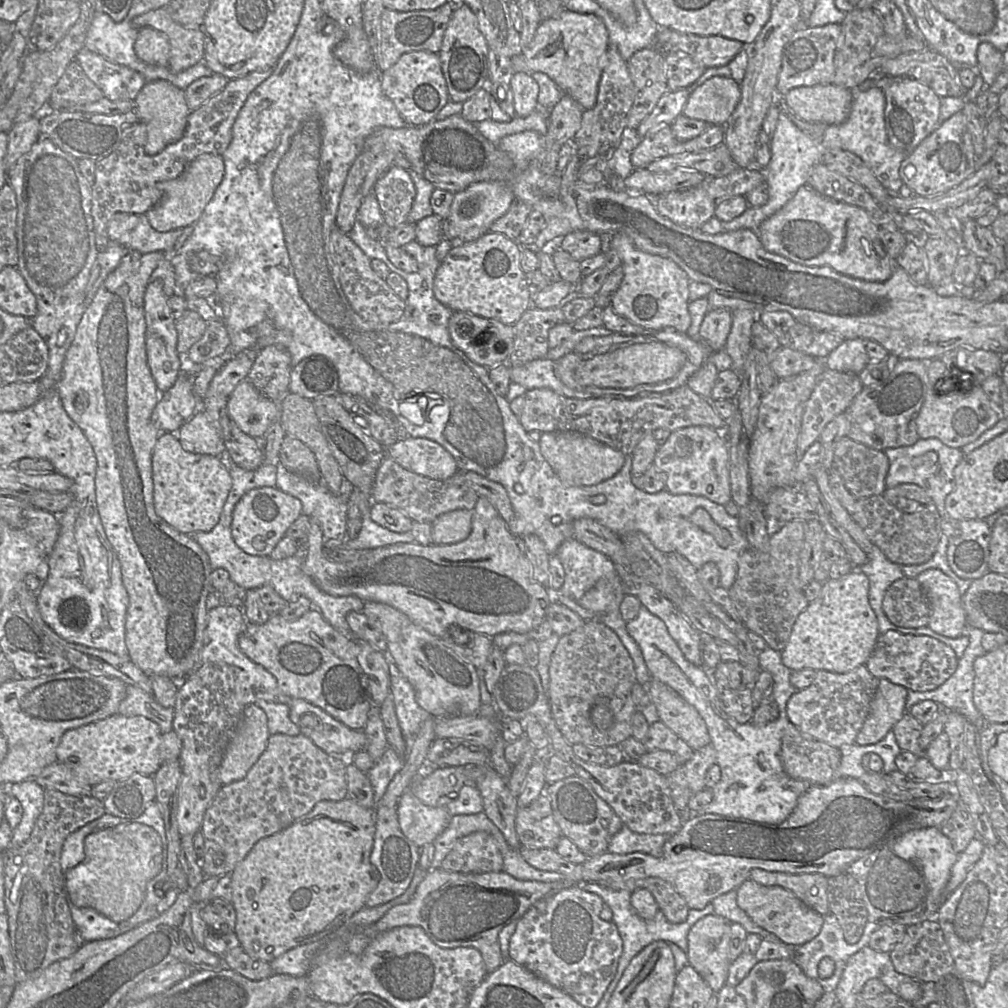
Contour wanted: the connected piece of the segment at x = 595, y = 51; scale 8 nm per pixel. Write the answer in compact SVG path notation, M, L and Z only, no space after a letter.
M564 9L554 17L541 21L531 44L511 61L514 72L545 73L565 95L588 110L596 104L608 45L608 32L601 18Z

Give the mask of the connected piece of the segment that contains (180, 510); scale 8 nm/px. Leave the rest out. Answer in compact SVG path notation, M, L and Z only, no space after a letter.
M161 433L152 455L153 503L156 514L186 535L209 532L218 523L232 487L226 456L194 454L183 449L177 433Z

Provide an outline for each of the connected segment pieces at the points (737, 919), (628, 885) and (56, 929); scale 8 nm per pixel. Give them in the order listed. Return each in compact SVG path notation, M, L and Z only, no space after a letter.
M736 889L716 897L711 902L714 914L727 919L730 923L739 923L744 927L748 934L757 934L762 939L775 943L783 943L775 934L770 933L755 924L755 922L753 922L753 920L738 906L736 898Z
M647 877L642 879L613 880L607 879L599 882L600 885L613 889L632 892L636 889L647 889L656 900L659 910L671 923L682 923L686 920L689 908L684 898L673 888L673 886L658 877Z
M46 789L42 813L28 840L20 847L1 853L16 983L38 977L52 963L71 957L80 948L67 902L60 857L67 837L105 812L103 802L91 796L71 796Z

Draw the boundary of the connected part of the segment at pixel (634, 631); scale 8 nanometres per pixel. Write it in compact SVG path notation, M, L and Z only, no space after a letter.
M642 605L637 616L626 622L626 629L639 646L652 679L672 688L698 711L716 750L716 764L721 769L721 778L712 788L712 801L695 814L718 814L767 824L782 823L796 807L798 798L811 785L791 778L785 772L780 757L782 737L790 723L787 703L797 691L790 682L793 671L782 663L781 652L766 647L758 653L761 670L769 672L773 678L771 698L778 705L778 718L764 726L756 726L751 722L741 724L721 708L710 672L685 658L660 618Z

